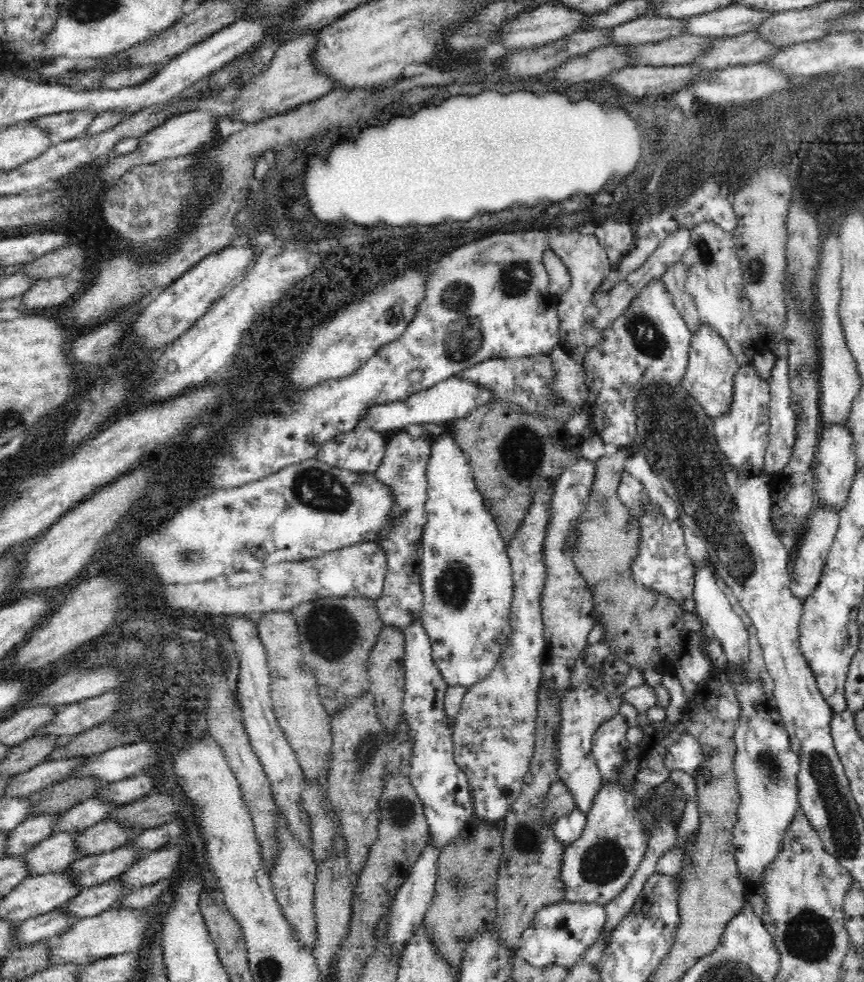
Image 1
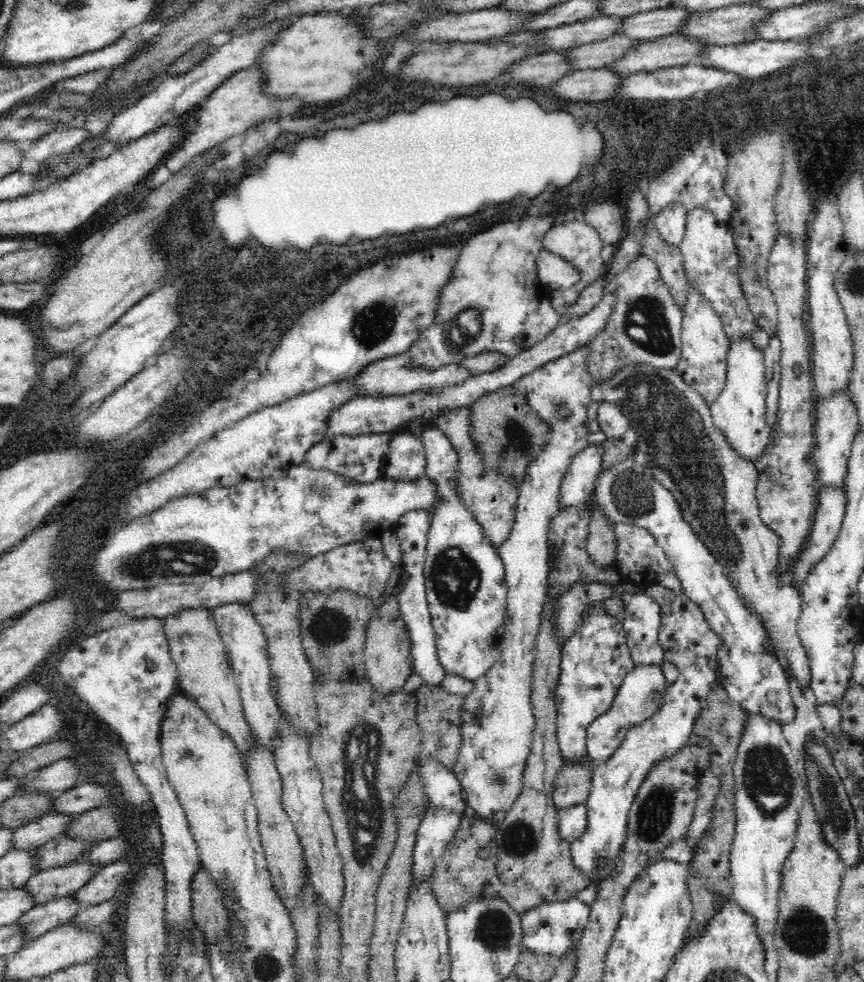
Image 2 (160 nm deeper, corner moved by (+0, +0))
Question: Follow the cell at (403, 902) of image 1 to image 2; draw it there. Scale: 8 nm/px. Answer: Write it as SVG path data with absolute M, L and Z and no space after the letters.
M429 806L416 834L412 864L412 883L430 879L436 861L444 854L460 826L460 814Z

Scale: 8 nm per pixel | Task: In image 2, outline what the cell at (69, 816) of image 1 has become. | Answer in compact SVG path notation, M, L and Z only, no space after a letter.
M51 814L40 817L13 832L11 848L33 850L49 840L62 836L64 829L73 821L76 814Z

